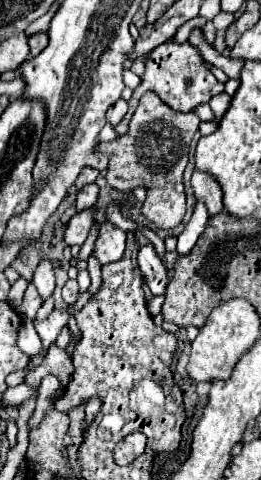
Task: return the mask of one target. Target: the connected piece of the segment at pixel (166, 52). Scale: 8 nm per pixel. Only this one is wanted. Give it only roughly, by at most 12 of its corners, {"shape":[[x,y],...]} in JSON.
{"shape":[[190,43],[158,45],[144,63],[128,113],[128,131],[146,91],[168,107],[192,111],[224,91]]}

